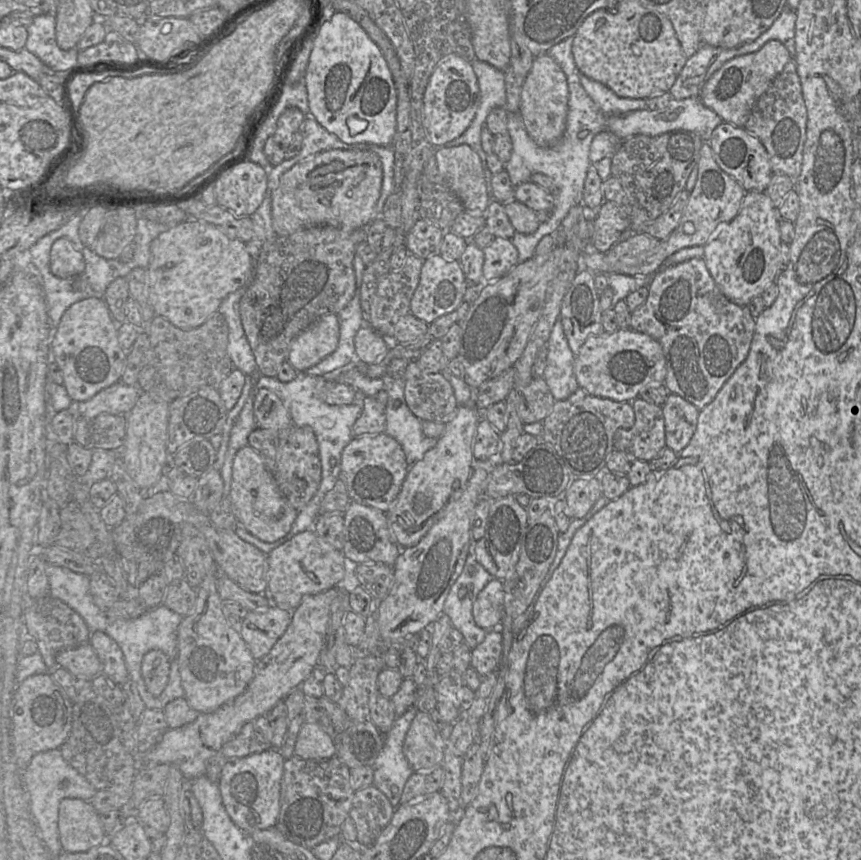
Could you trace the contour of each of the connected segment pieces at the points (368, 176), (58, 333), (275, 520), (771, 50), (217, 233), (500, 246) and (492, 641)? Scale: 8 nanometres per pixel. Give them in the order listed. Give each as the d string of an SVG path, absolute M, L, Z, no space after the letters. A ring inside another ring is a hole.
M331 149L295 164L285 172L272 192L272 224L278 236L288 236L314 226L332 226L347 231L364 228L377 216L383 169L379 156L368 150Z
M88 297L72 304L56 328L51 348L63 373L63 385L73 401L88 400L100 390L119 382L126 364L126 351L118 341L118 323L111 316L103 297Z
M248 445L240 448L233 458L232 480L228 497L238 523L250 534L267 543L285 537L298 515L298 511L279 489L261 455Z
M777 40L767 42L757 52L727 61L704 84L698 96L725 123L744 128L759 97L769 88L791 59L786 47Z
M189 218L169 227L151 243L148 273L148 299L156 315L163 316L174 326L190 330L201 326L218 311L222 301L232 292L247 285L254 277L254 261L246 244L230 238L211 223Z
M495 237L490 245L482 249L485 255L483 276L488 282L499 280L509 273L518 263L518 250L509 239Z
M499 629L487 633L482 643L471 650L471 666L484 677L498 669L503 656L503 634Z

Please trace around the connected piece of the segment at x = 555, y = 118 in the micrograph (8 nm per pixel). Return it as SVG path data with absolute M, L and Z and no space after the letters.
M546 52L536 56L522 86L519 116L528 133L541 147L554 145L563 135L568 113L567 78L558 63Z

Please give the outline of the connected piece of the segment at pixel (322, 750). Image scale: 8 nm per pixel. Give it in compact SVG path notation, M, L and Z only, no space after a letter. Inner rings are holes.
M304 723L295 742L294 756L325 760L336 756L335 740L318 723Z

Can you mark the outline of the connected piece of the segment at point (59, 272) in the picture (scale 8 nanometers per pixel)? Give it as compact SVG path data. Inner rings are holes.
M59 238L51 247L50 269L60 278L79 276L85 269L85 260L68 239Z

